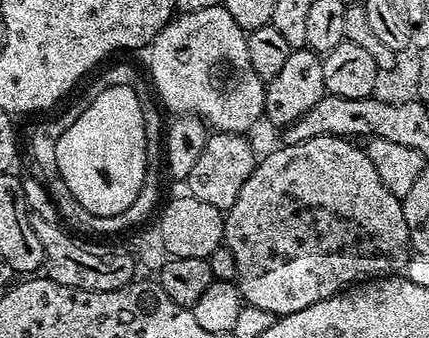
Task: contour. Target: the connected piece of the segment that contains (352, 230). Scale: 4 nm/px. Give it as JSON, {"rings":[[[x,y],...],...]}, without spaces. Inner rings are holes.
{"rings":[[[342,135],[309,137],[309,141],[279,145],[276,151],[269,152],[264,159],[262,156],[256,162],[249,181],[241,185],[241,193],[237,193],[237,201],[233,201],[233,205],[225,212],[223,221],[223,243],[233,253],[233,261],[237,261],[235,279],[246,306],[265,309],[277,317],[297,313],[301,309],[309,309],[309,305],[317,305],[317,301],[325,301],[339,294],[340,291],[360,281],[395,277],[406,268],[411,242],[409,229],[405,225],[405,213],[400,196],[389,193],[389,189],[385,189],[381,177],[377,177],[377,169],[373,169],[373,161],[369,161],[366,150],[355,143],[358,142]]]}

